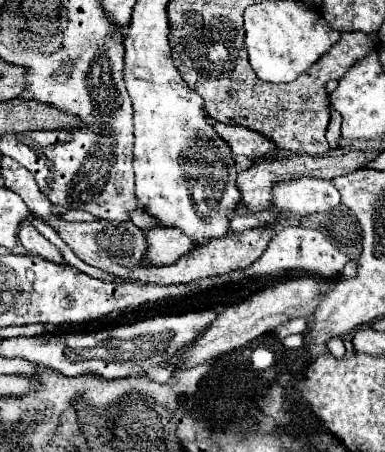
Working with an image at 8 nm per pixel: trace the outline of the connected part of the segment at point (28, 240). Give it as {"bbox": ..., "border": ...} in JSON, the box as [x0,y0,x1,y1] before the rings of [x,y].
{"bbox":[18,221,68,267],"border":[[[26,221],[20,223],[18,239],[20,239],[20,243],[22,243],[28,251],[38,253],[42,259],[52,261],[52,263],[56,263],[56,265],[68,267],[68,263],[66,263],[64,255],[60,253],[60,249],[58,249],[56,245],[52,245],[48,239],[44,239],[44,237],[32,227],[32,223],[26,223]]]}

